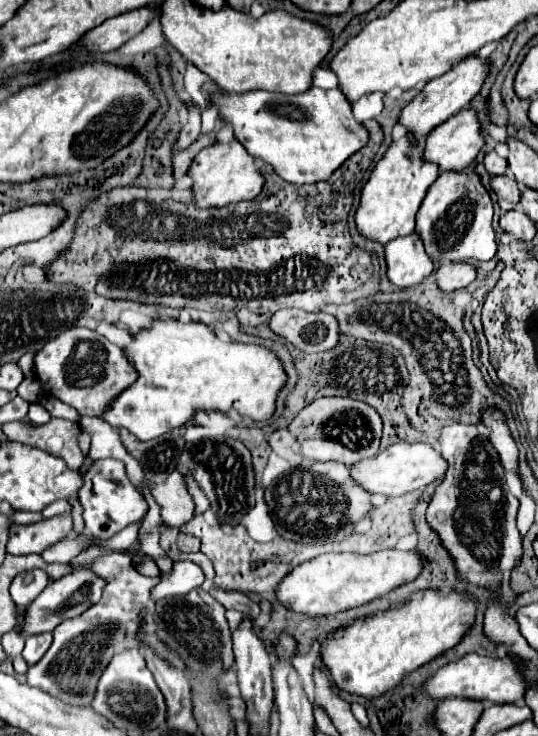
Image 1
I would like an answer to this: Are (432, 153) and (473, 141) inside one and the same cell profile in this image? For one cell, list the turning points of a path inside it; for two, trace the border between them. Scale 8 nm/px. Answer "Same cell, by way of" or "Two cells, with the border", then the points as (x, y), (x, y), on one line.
Same cell, by way of (453, 143)

